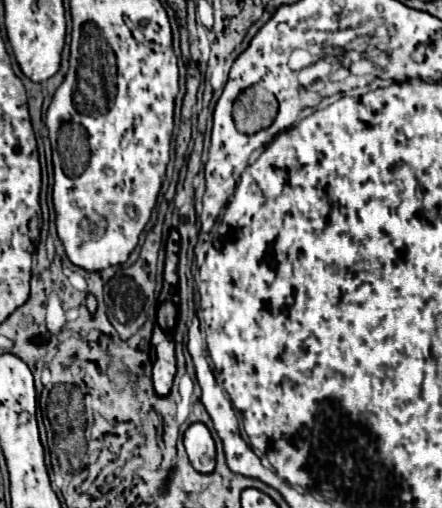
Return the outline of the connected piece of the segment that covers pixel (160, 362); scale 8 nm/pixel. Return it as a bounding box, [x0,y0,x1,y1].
[151,325,176,396]

